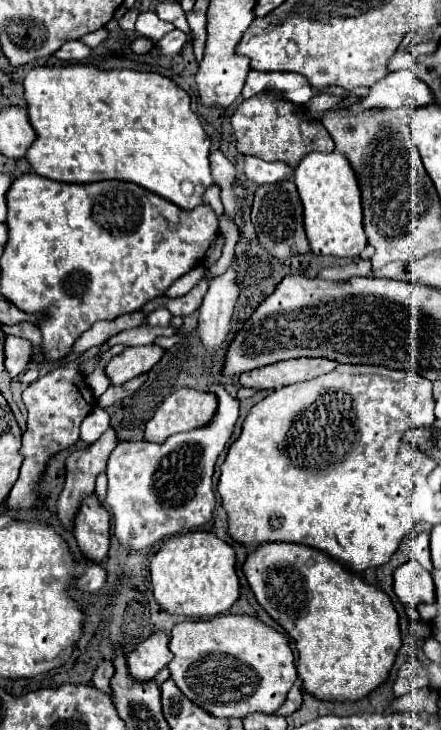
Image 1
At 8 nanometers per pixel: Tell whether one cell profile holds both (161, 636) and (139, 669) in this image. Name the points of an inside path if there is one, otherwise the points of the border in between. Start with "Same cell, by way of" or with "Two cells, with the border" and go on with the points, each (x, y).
Same cell, by way of (151, 669)

